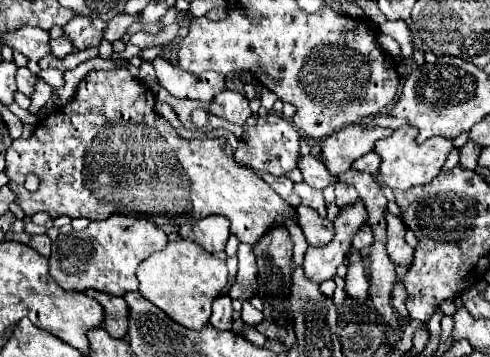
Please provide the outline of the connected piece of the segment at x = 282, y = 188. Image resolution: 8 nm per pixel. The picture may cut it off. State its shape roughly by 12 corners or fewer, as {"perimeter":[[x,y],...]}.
{"perimeter":[[262,176],[290,206],[300,204],[286,176]]}

